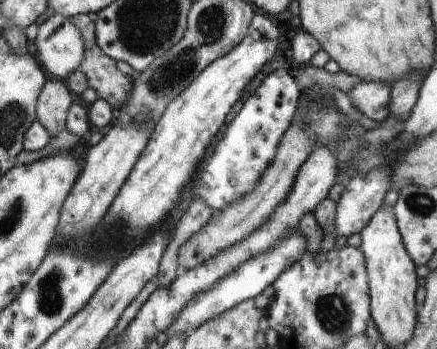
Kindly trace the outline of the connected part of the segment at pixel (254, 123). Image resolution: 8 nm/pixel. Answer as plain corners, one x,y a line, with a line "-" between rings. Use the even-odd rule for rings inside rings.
281,68
268,74
254,95
246,99
240,111
232,115
232,120
212,147
207,161
200,166
193,185
196,188
193,201
200,196
210,207
222,212
251,192
272,163
282,136
298,112
298,101
300,91
289,70

